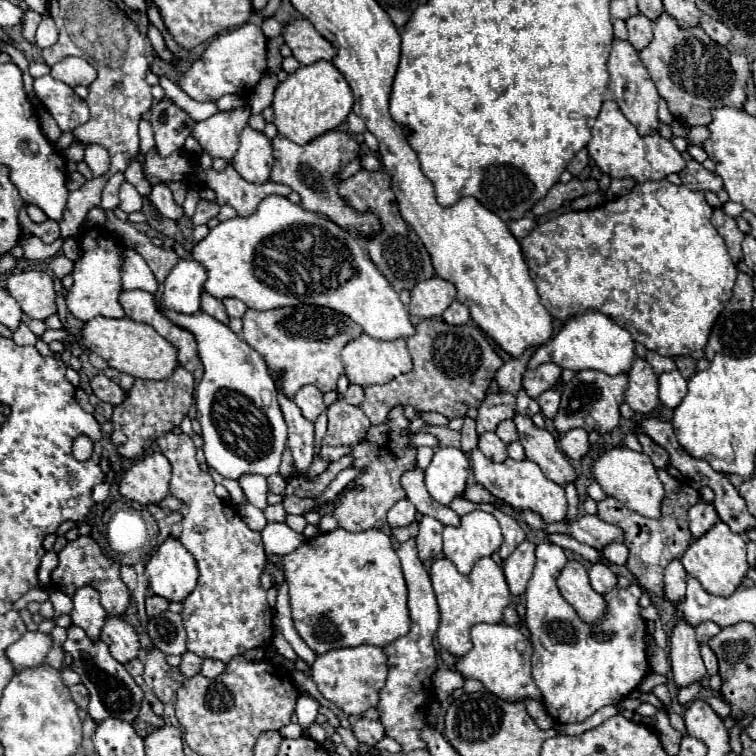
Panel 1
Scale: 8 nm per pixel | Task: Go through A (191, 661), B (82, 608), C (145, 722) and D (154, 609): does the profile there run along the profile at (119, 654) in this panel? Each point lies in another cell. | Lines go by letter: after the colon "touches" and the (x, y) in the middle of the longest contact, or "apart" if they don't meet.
A: apart
B: touches (103, 627)
C: apart
D: apart

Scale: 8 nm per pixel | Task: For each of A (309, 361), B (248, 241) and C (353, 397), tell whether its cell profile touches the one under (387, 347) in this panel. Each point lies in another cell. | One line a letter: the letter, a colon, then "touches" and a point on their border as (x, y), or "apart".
A: touches (343, 349)
B: touches (382, 340)
C: touches (357, 384)

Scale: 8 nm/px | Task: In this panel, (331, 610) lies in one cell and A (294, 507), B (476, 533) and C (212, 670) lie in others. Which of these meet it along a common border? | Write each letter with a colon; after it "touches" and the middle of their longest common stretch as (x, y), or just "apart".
A: apart
B: apart
C: apart

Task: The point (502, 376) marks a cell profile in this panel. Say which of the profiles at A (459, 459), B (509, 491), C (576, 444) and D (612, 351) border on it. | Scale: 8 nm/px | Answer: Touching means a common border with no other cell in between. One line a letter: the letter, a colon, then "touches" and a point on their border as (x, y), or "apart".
A: apart
B: apart
C: apart
D: touches (529, 359)

